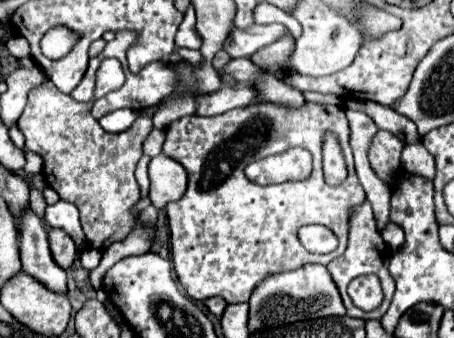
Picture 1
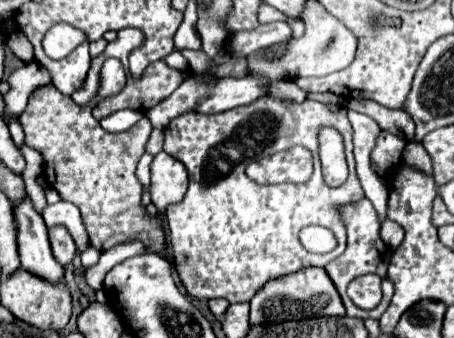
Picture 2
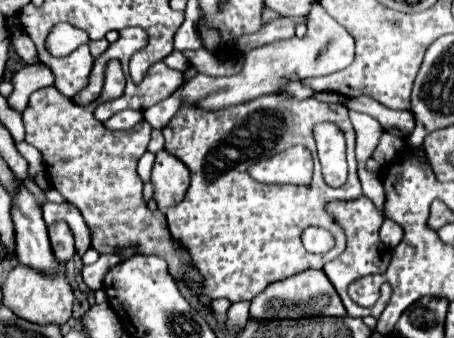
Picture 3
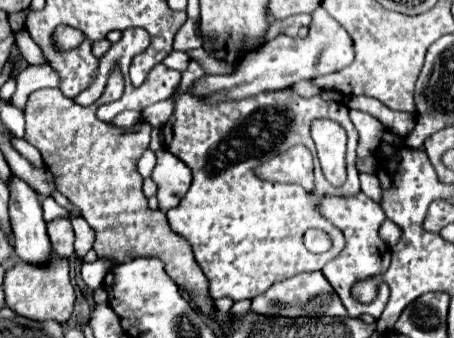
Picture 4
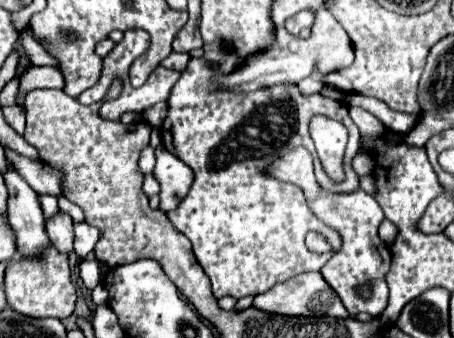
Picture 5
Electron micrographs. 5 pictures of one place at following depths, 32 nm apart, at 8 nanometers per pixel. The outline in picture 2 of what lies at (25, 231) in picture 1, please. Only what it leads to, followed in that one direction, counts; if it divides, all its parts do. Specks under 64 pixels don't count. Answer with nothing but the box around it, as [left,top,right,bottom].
[14,198,64,284]

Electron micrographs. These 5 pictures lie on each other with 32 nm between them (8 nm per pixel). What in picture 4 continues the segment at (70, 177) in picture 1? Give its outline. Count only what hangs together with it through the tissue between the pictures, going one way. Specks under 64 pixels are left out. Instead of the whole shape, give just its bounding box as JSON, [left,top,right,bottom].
[24,66,216,318]

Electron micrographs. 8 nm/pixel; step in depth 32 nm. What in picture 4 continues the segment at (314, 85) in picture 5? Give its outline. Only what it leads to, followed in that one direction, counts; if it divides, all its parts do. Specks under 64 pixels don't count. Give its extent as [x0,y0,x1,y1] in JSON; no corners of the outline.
[290,80,320,98]

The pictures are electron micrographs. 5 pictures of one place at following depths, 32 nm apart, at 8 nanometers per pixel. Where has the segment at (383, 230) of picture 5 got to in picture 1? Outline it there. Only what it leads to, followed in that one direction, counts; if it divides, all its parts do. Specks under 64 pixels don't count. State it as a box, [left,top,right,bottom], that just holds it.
[382,222,404,250]

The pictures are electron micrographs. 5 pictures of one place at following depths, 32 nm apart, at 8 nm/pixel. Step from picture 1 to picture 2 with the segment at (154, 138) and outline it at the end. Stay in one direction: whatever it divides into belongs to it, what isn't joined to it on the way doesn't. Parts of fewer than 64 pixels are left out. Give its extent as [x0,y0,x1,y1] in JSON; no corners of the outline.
[145,129,164,156]

